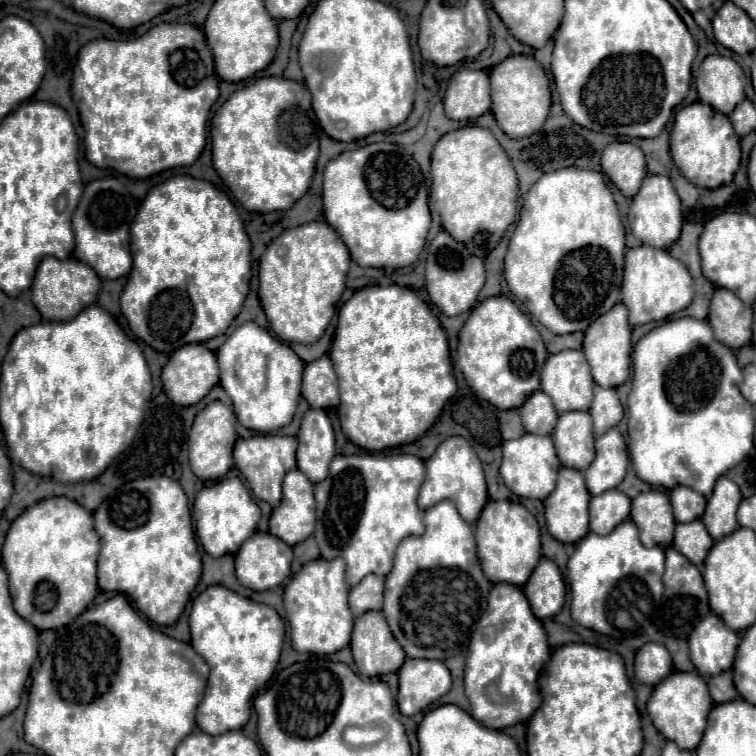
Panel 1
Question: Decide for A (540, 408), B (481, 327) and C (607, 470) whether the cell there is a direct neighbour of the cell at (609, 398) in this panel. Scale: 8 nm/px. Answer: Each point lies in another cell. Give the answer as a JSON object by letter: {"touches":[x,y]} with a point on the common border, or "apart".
{"A":"apart","B":"apart","C":{"touches":[607,430]}}

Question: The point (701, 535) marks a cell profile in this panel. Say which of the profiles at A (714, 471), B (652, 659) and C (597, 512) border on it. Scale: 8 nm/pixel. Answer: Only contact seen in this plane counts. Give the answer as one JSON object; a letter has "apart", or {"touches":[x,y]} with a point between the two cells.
{"A":"apart","B":"apart","C":"apart"}

